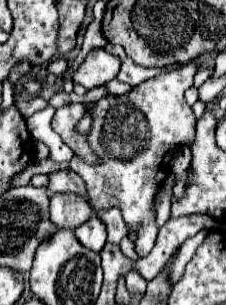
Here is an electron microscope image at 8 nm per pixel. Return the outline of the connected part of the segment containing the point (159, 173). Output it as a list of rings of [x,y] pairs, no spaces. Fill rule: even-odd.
[[[183,64],[177,70],[163,72],[157,78],[141,82],[123,96],[109,94],[89,108],[93,118],[87,142],[99,156],[99,164],[81,162],[71,158],[69,168],[77,172],[85,186],[87,198],[95,214],[109,208],[119,208],[129,230],[137,230],[135,252],[143,258],[151,252],[157,238],[155,216],[151,212],[153,198],[161,182],[171,172],[171,158],[179,146],[191,144],[195,138],[195,116],[185,102],[183,92],[193,86],[197,64]]]

